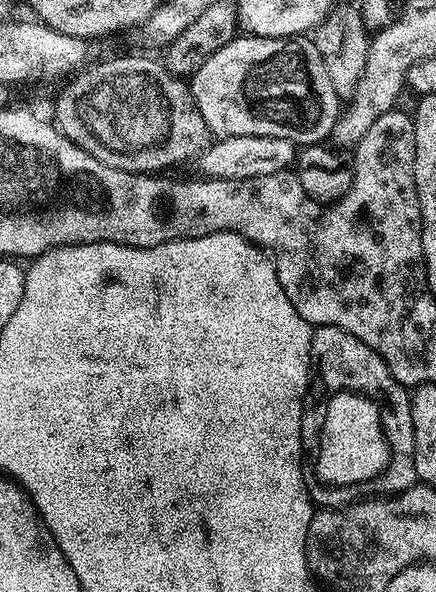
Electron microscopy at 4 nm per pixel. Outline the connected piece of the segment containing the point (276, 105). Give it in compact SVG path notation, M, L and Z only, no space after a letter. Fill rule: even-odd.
M240 34L228 44L222 46L216 53L209 54L204 61L192 72L190 76L190 87L192 96L196 99L198 110L206 122L209 133L213 137L222 136L269 136L270 138L286 138L294 142L297 146L304 144L316 144L319 140L329 139L333 135L335 126L340 116L338 114L338 104L342 100L341 95L336 92L334 82L331 81L330 74L326 70L326 62L322 54L318 54L315 39L303 36L279 36L270 38L269 36L253 36L251 34Z

